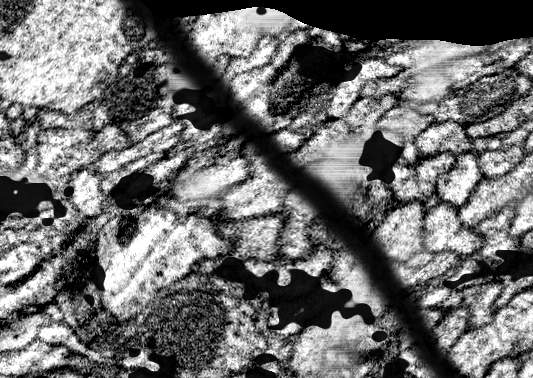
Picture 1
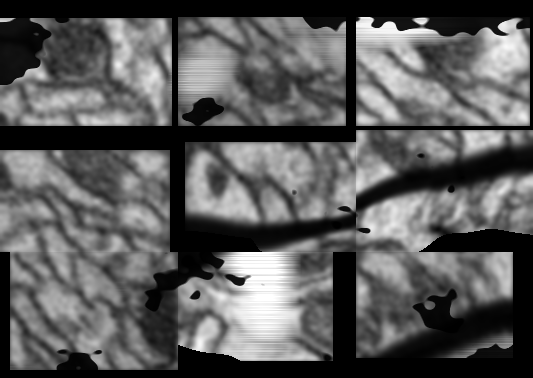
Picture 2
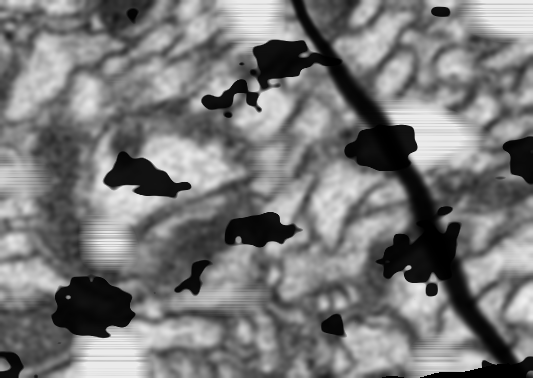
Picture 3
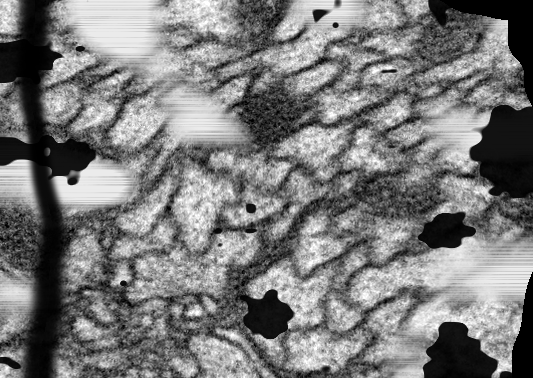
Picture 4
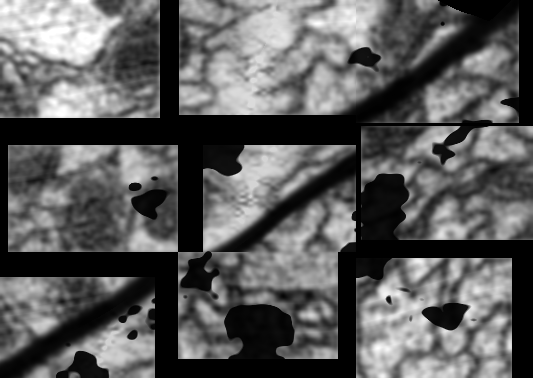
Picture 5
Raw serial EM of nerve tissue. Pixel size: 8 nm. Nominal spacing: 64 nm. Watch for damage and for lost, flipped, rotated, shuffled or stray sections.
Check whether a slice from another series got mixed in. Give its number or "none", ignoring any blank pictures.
none

